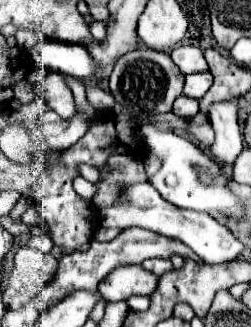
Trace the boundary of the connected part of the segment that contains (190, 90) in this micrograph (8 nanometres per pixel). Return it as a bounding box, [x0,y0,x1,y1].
[184,71,212,99]

